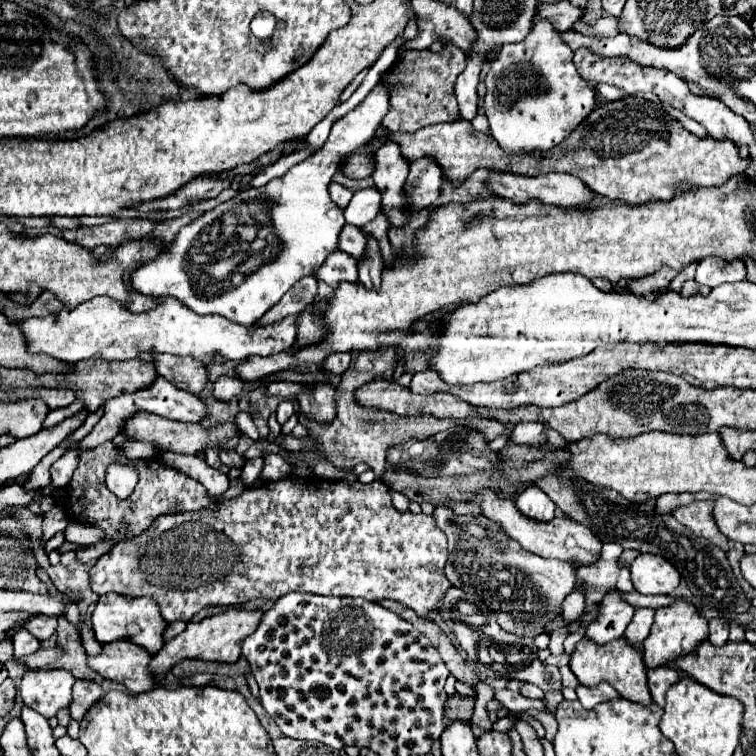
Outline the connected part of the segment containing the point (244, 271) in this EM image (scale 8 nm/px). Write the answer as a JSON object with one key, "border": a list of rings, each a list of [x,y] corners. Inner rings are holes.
{"border":[[[386,79],[380,81],[354,111],[332,125],[328,141],[306,161],[294,165],[286,175],[272,179],[264,187],[242,189],[238,197],[220,203],[184,227],[168,247],[168,253],[134,271],[134,289],[144,295],[176,297],[198,315],[222,315],[242,325],[252,325],[260,319],[298,279],[314,275],[326,255],[338,247],[338,233],[344,227],[344,211],[330,199],[328,183],[346,155],[366,147],[366,143],[376,137],[382,117],[388,113],[392,89],[394,83]],[[252,199],[266,199],[272,205],[270,217],[278,239],[266,239],[262,249],[252,249],[252,241],[244,239],[240,225],[234,225],[232,229],[218,233],[216,241],[210,241],[208,231],[212,223],[220,221],[232,205]],[[308,207],[318,207],[318,211]]]}

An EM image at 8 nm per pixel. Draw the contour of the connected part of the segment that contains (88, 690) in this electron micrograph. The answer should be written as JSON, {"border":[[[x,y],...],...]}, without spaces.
{"border":[[[78,679],[74,683],[74,699],[70,703],[70,715],[72,719],[80,721],[84,713],[104,695],[104,689],[100,683],[92,679]]]}

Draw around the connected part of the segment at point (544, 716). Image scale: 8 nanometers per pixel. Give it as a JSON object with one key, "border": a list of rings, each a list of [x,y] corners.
{"border":[[[530,709],[528,713],[530,713],[532,717],[536,717],[536,719],[542,723],[542,727],[546,729],[546,739],[548,739],[548,741],[554,741],[556,727],[558,727],[554,715],[550,715],[550,713],[546,713],[546,711],[536,711],[536,709]]]}

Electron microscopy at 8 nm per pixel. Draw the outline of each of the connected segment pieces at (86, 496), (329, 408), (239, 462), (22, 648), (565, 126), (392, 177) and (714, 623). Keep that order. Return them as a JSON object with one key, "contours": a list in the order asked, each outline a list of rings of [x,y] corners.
{"contours":[[[[106,441],[104,445],[98,445],[96,449],[90,449],[86,453],[82,453],[80,457],[80,465],[74,471],[74,477],[70,481],[70,501],[66,507],[68,517],[74,517],[76,521],[88,521],[94,525],[100,525],[106,531],[106,537],[114,537],[116,543],[124,537],[118,537],[118,529],[126,527],[126,539],[134,537],[138,533],[142,533],[158,515],[162,513],[174,513],[174,511],[196,511],[196,509],[204,509],[204,507],[214,507],[214,501],[210,499],[210,495],[206,493],[206,489],[186,477],[184,473],[164,467],[160,461],[150,459],[150,461],[130,461],[130,465],[136,469],[138,473],[138,485],[134,489],[134,493],[120,501],[104,483],[106,479],[106,469],[108,465],[112,465],[114,461],[124,461],[118,451],[116,445]]],[[[328,383],[312,385],[310,393],[298,397],[300,411],[306,419],[316,423],[332,423],[334,421],[334,387]]],[[[220,449],[220,461],[228,467],[238,467],[238,469],[242,469],[246,465],[244,457],[240,457],[236,451],[226,451],[226,449]]],[[[20,629],[12,635],[12,645],[14,645],[14,657],[26,657],[40,649],[40,641],[26,629]]],[[[548,19],[536,21],[524,41],[510,43],[500,49],[484,85],[484,113],[490,121],[492,137],[508,153],[552,149],[594,109],[594,89],[578,75],[576,65],[572,63],[572,49],[560,39],[560,31],[556,31]]],[[[384,131],[382,145],[376,151],[374,157],[374,183],[382,193],[382,211],[390,217],[390,225],[400,227],[406,223],[408,213],[404,211],[406,199],[402,193],[406,175],[408,175],[408,163],[402,159],[402,149],[398,143],[390,141],[390,131]]],[[[710,619],[710,635],[708,639],[714,645],[724,645],[728,641],[728,621],[724,619]]]]}

